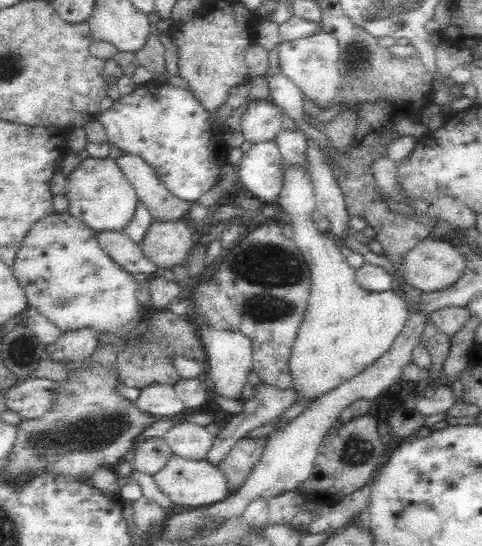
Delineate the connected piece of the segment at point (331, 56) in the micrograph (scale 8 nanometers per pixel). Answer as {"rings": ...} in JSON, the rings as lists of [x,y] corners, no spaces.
{"rings":[[[320,30],[310,37],[282,42],[277,47],[279,51],[280,68],[286,76],[292,78],[302,90],[306,99],[314,105],[330,104],[330,100],[338,94],[338,42],[332,34]]]}

